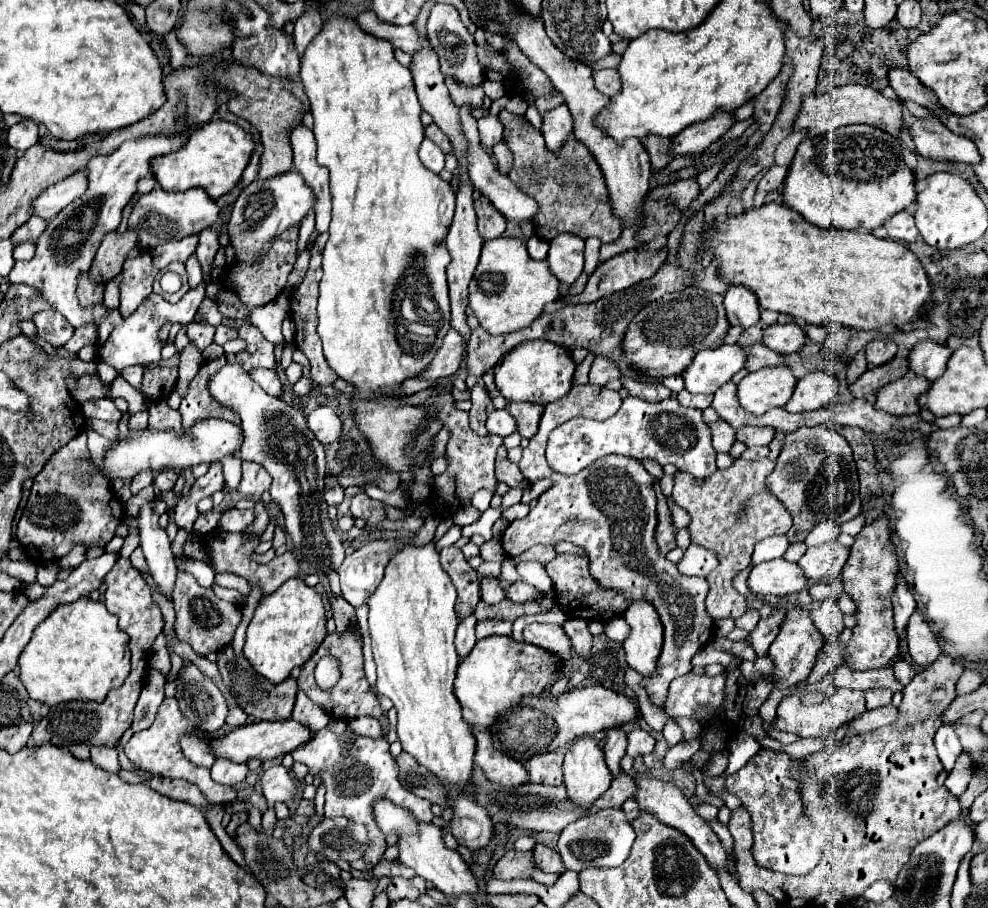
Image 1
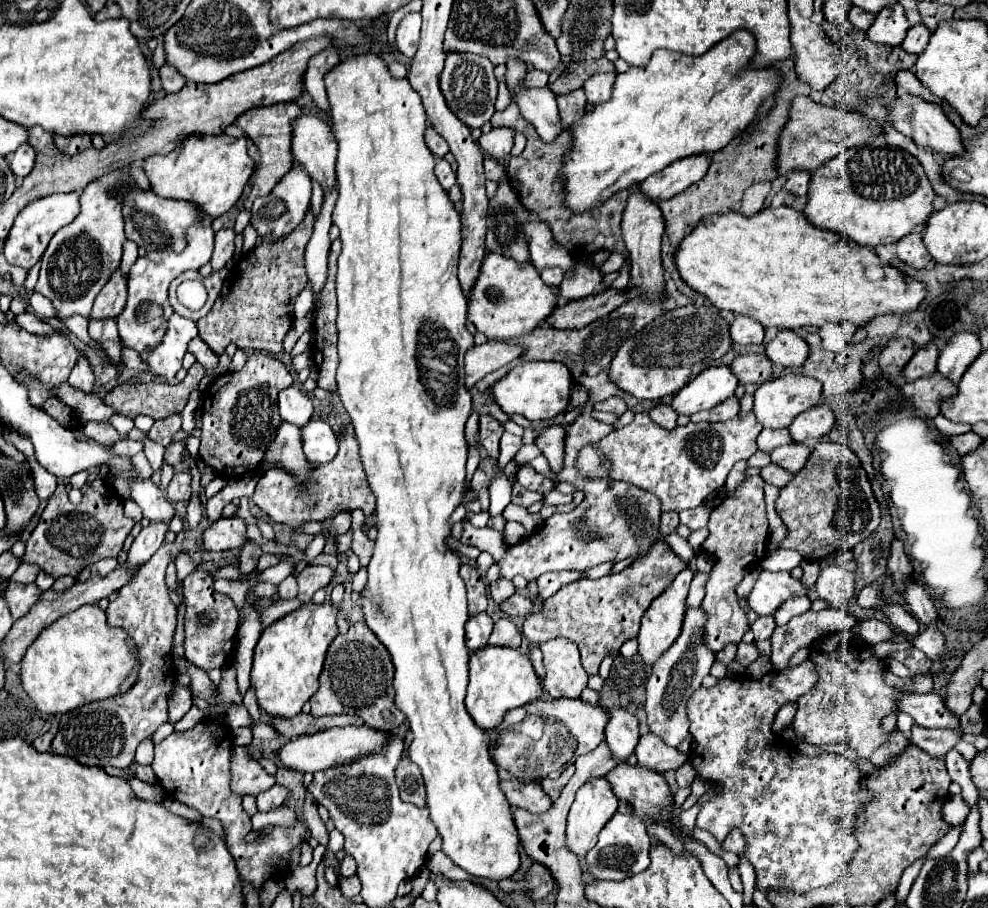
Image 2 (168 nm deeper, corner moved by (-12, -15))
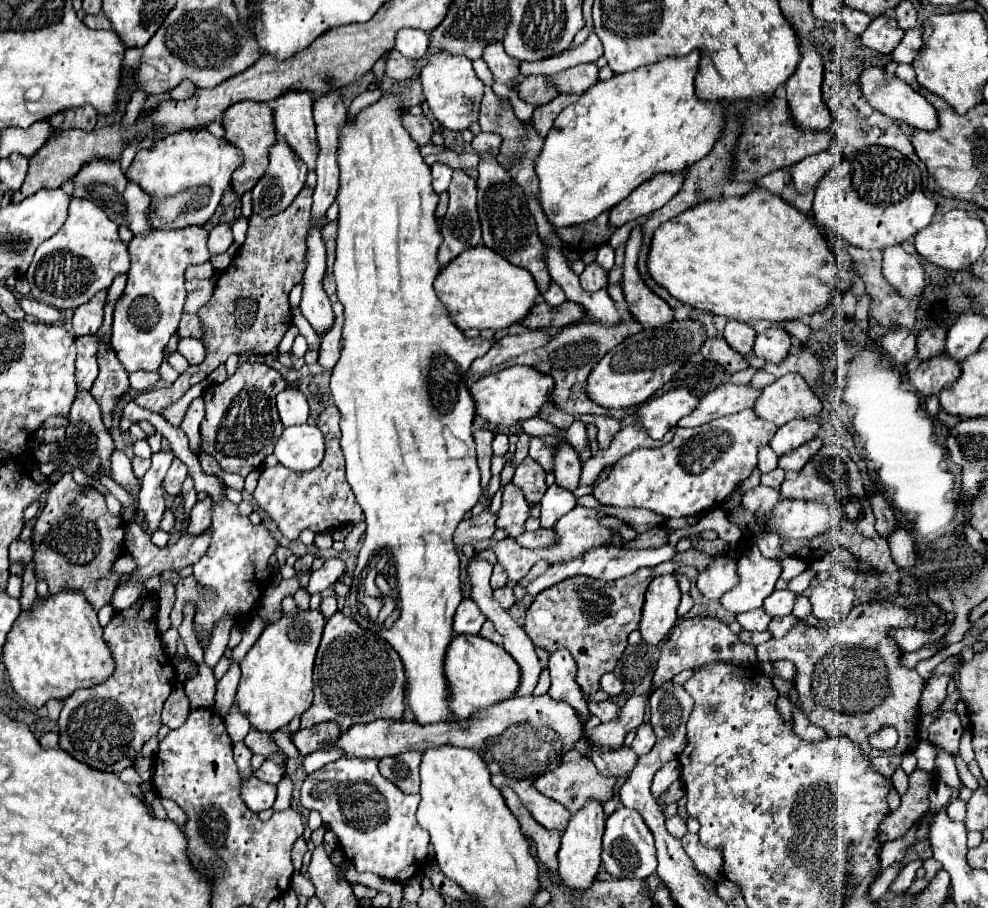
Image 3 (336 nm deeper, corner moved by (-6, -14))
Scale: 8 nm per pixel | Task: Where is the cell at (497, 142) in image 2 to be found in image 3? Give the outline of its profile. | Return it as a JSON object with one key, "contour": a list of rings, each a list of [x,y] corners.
{"contour":[[[481,132],[481,134],[477,134],[477,136],[471,140],[471,148],[473,148],[477,154],[489,152],[489,150],[497,150],[499,146],[501,146],[501,136],[497,136],[497,134]]]}

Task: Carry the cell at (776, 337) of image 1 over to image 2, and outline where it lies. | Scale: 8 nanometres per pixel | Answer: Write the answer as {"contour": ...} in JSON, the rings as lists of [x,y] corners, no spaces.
{"contour":[[[781,205],[781,207],[777,207],[777,209],[767,207],[767,209],[759,211],[759,213],[753,215],[753,217],[747,217],[747,219],[745,219],[741,213],[733,213],[733,211],[731,211],[731,213],[725,213],[725,215],[711,215],[711,217],[707,217],[707,219],[703,219],[703,223],[699,223],[699,225],[691,231],[691,235],[687,235],[687,239],[683,239],[683,243],[679,245],[677,255],[675,255],[675,261],[677,261],[677,267],[679,267],[679,273],[681,273],[683,281],[685,281],[691,289],[695,289],[697,293],[705,295],[715,307],[733,311],[733,313],[737,313],[737,315],[747,315],[747,317],[759,321],[763,327],[793,329],[793,331],[779,331],[779,335],[777,335],[771,343],[767,343],[767,349],[765,349],[767,357],[769,357],[773,363],[779,363],[779,365],[783,365],[783,367],[803,367],[803,363],[805,363],[807,357],[809,357],[809,345],[805,343],[805,339],[801,339],[801,337],[795,333],[795,329],[799,329],[799,327],[821,327],[821,325],[825,325],[825,323],[841,323],[841,321],[851,321],[851,323],[855,323],[857,327],[863,327],[863,325],[867,325],[869,321],[873,321],[873,319],[879,317],[879,315],[899,315],[899,317],[901,317],[901,315],[907,315],[907,313],[915,311],[915,309],[921,305],[921,301],[925,299],[925,295],[927,295],[927,285],[925,285],[925,283],[921,283],[921,281],[917,281],[917,279],[913,279],[913,277],[903,275],[897,267],[889,265],[889,263],[883,263],[873,249],[861,247],[861,245],[857,245],[855,241],[849,241],[845,235],[835,235],[833,231],[823,231],[823,229],[813,227],[813,225],[805,219],[803,213],[795,211],[793,207],[785,207],[785,205]]]}

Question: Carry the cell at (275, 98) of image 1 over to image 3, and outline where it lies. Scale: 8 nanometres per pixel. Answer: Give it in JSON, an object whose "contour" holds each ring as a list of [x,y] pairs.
{"contour":[[[237,102],[225,110],[221,124],[225,128],[227,142],[237,146],[245,156],[241,168],[233,172],[233,180],[231,180],[231,188],[241,196],[243,192],[251,190],[257,184],[257,178],[261,178],[265,166],[269,164],[269,146],[277,142],[277,132],[273,126],[273,110],[261,102]]]}

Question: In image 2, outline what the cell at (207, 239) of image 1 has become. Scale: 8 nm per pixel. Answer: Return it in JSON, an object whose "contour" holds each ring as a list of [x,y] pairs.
{"contour":[[[221,229],[219,233],[215,233],[215,251],[213,251],[213,257],[211,257],[213,271],[223,269],[227,265],[227,261],[231,261],[231,257],[233,257],[233,239],[235,239],[233,229]]]}

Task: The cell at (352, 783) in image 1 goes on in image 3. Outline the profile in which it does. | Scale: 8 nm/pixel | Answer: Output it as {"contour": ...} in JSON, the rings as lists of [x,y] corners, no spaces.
{"contour":[[[343,756],[307,774],[299,800],[303,808],[321,814],[357,872],[373,872],[387,880],[407,882],[423,868],[423,862],[427,864],[429,832],[415,820],[419,796],[407,796],[393,782],[385,780],[377,770],[377,760]]]}

